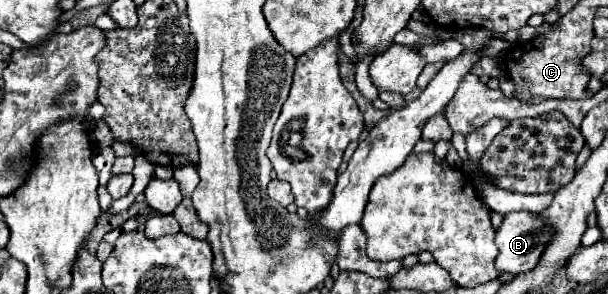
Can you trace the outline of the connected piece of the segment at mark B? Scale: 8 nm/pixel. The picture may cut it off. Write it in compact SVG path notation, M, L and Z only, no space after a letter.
M512 212L496 232L496 270L500 274L520 274L532 270L544 248L544 232L532 220L532 212Z

